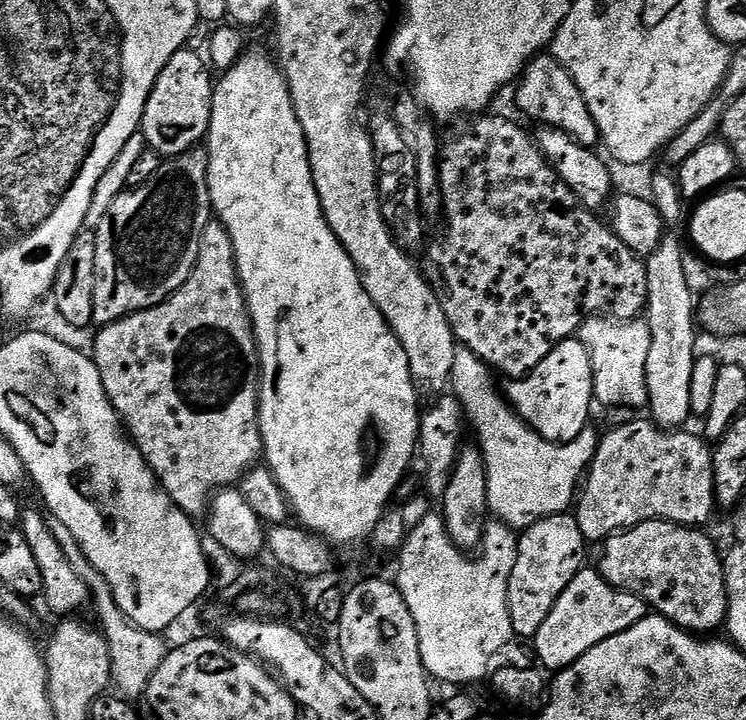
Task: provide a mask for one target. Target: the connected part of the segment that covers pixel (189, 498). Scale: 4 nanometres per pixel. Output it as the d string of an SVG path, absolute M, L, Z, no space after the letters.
M219 220L208 221L206 230L202 230L202 238L198 246L198 258L190 278L173 296L169 296L158 306L147 308L141 312L132 312L113 324L103 325L95 333L94 359L98 366L98 374L102 378L102 386L119 414L121 421L136 448L146 458L146 462L154 470L160 485L170 494L170 498L185 514L193 518L203 517L210 507L214 493L222 488L235 485L240 477L261 459L264 443L260 433L260 382L258 369L260 358L256 354L256 339L252 333L252 319L248 313L248 304L244 300L244 292L240 289L240 281L236 278L236 260L230 242L230 234Z

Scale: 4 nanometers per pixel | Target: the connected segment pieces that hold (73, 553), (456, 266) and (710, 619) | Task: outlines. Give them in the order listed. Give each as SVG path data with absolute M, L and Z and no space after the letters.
M48 516L48 525L50 534L54 534L54 538L58 538L58 543L62 545L62 550L70 561L70 566L74 566L78 578L82 578L82 582L86 582L89 597L94 601L94 608L96 604L96 612L100 615L98 627L110 646L112 684L120 687L125 692L121 692L125 697L143 697L147 693L150 678L154 678L154 670L158 670L158 666L162 666L162 662L170 651L169 645L164 645L165 637L142 630L137 624L129 622L126 614L122 614L122 610L116 604L114 594L110 590L110 582L106 582L106 578L102 578L100 571L88 561L82 546L78 546L78 538L74 538L74 534L70 534L69 528L62 522L58 522L56 516Z
M480 114L469 119L472 120L469 124L464 124L457 132L450 133L448 141L445 139L439 145L440 193L444 195L442 216L443 219L448 219L448 229L437 244L427 245L426 255L428 254L429 262L436 267L436 276L441 284L438 288L440 305L442 310L446 310L446 318L450 322L450 330L456 335L457 345L468 348L501 377L504 375L504 378L524 378L529 375L527 372L535 373L553 355L559 343L575 337L587 317L611 317L619 321L637 319L648 307L648 265L645 257L630 250L630 246L626 246L626 242L622 242L622 238L618 238L605 221L604 224L600 221L601 217L597 213L580 205L570 186L562 182L553 168L546 163L530 132L528 134L520 125L504 116L488 115Z
M651 520L633 528L625 528L603 541L604 553L600 556L598 570L608 584L642 598L653 613L666 617L670 623L678 625L685 632L704 634L700 632L723 629L728 618L724 561L721 553L716 553L711 538L700 532L703 531L699 527L672 524L668 520Z

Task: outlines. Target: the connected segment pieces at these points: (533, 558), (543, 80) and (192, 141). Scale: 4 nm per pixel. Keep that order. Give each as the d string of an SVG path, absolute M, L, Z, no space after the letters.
M560 513L548 515L544 519L536 520L530 527L523 529L518 538L518 559L514 564L513 573L510 574L510 584L507 587L507 604L511 616L511 628L515 637L533 639L554 602L561 596L563 590L573 581L577 574L585 567L586 547L588 542L584 539L581 527L573 513Z
M541 54L530 60L515 88L517 106L530 119L537 120L537 125L562 130L570 134L574 142L587 148L596 148L600 144L600 131L594 122L594 114L590 114L590 106L586 106L586 98L582 98L582 90L578 90L566 66L562 66L555 56Z
M191 47L180 49L170 62L158 74L154 90L146 102L144 117L140 119L140 132L143 142L161 158L171 158L189 152L207 137L210 118L212 117L212 94L214 74L209 61L191 52Z

